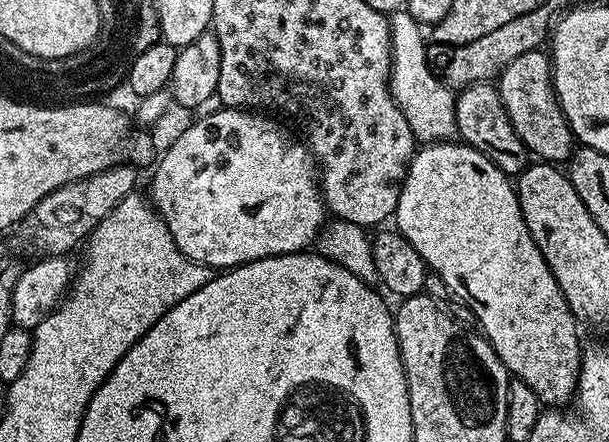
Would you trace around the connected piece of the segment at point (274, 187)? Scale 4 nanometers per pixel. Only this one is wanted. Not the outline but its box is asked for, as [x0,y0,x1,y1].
[149,108,325,268]

